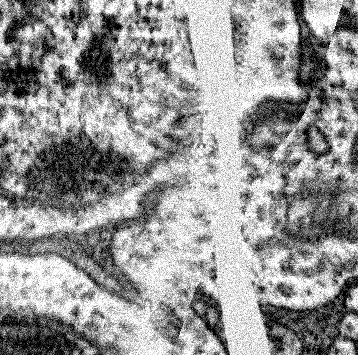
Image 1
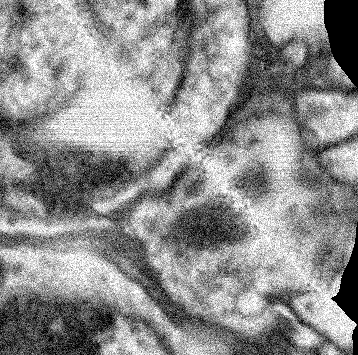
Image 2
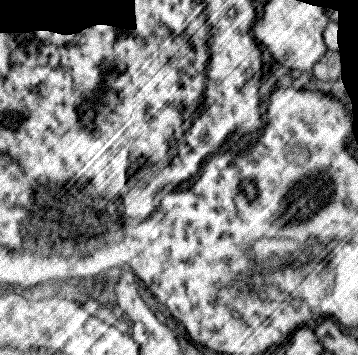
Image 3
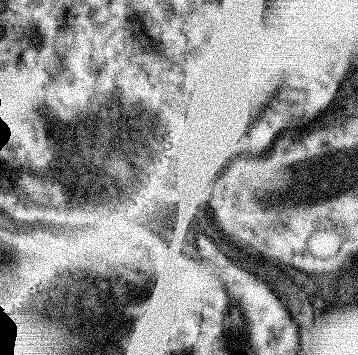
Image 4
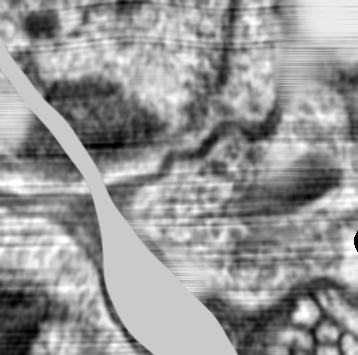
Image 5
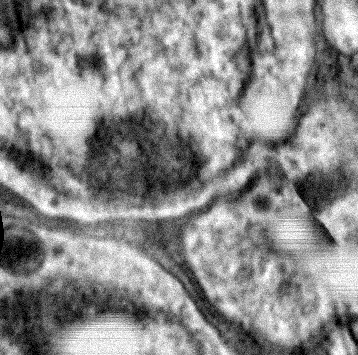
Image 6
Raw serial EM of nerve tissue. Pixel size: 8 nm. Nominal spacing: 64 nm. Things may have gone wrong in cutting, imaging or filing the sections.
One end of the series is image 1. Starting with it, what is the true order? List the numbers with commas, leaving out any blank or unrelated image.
1, 3, 5, 6, 2, 4

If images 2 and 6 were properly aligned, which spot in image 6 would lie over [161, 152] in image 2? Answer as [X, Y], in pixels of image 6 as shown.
[232, 165]

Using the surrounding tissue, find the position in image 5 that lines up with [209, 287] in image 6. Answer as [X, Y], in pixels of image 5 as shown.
[166, 249]

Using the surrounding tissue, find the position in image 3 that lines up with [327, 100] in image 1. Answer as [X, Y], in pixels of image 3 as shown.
[261, 152]

